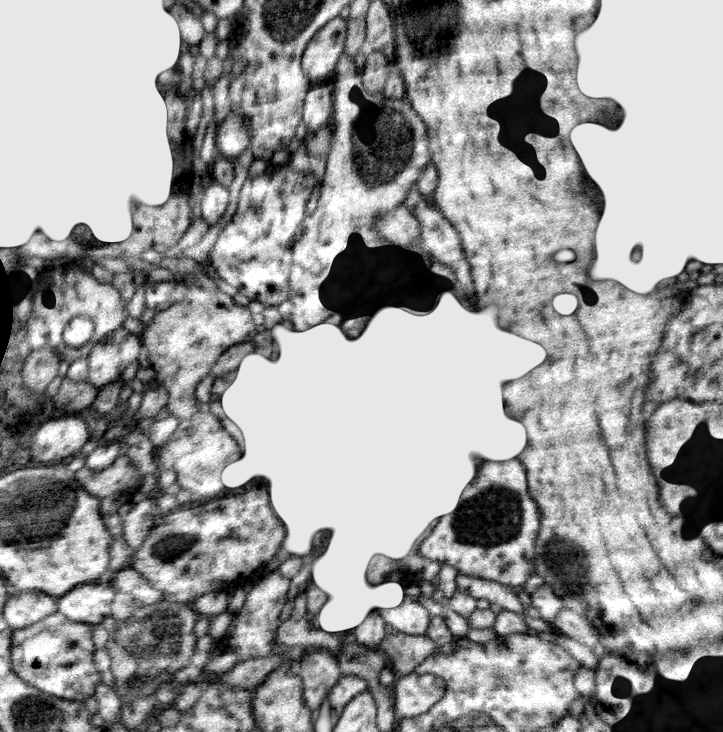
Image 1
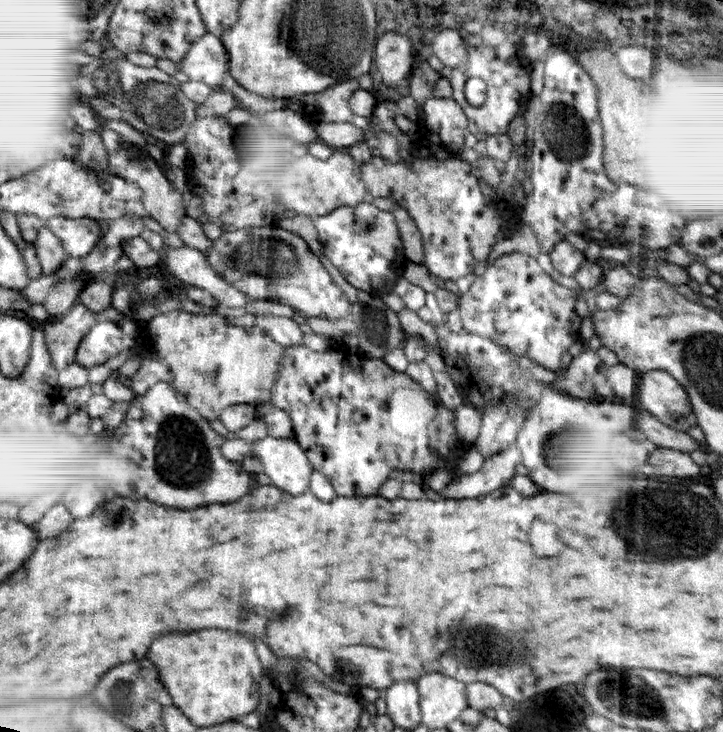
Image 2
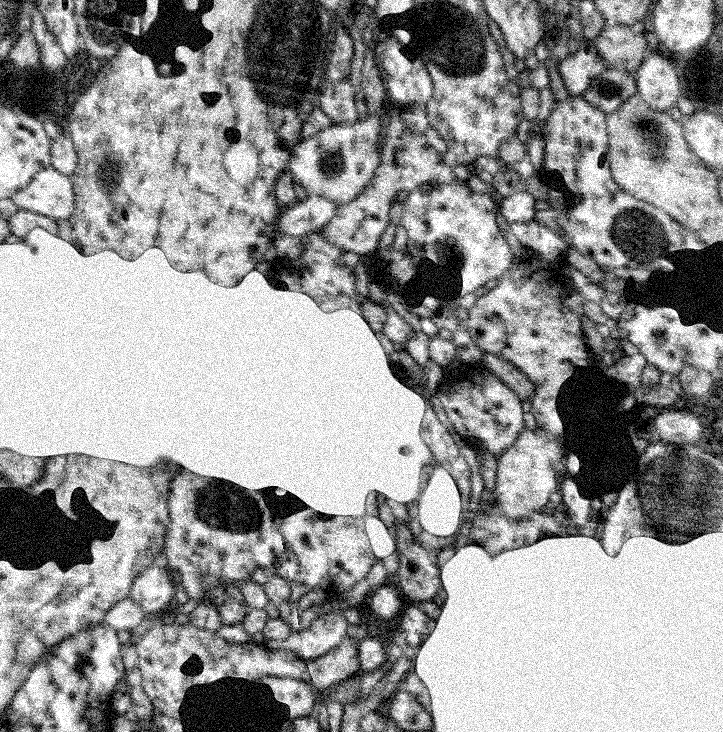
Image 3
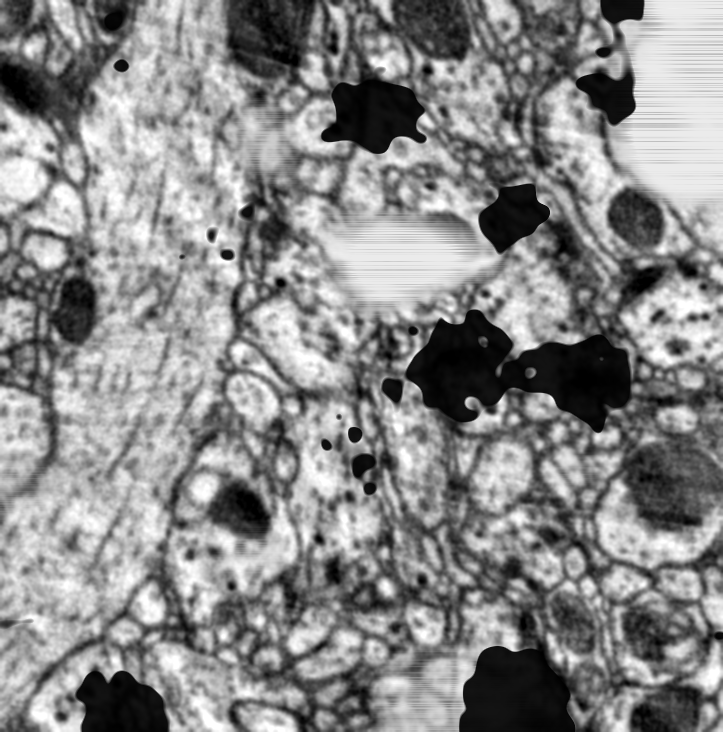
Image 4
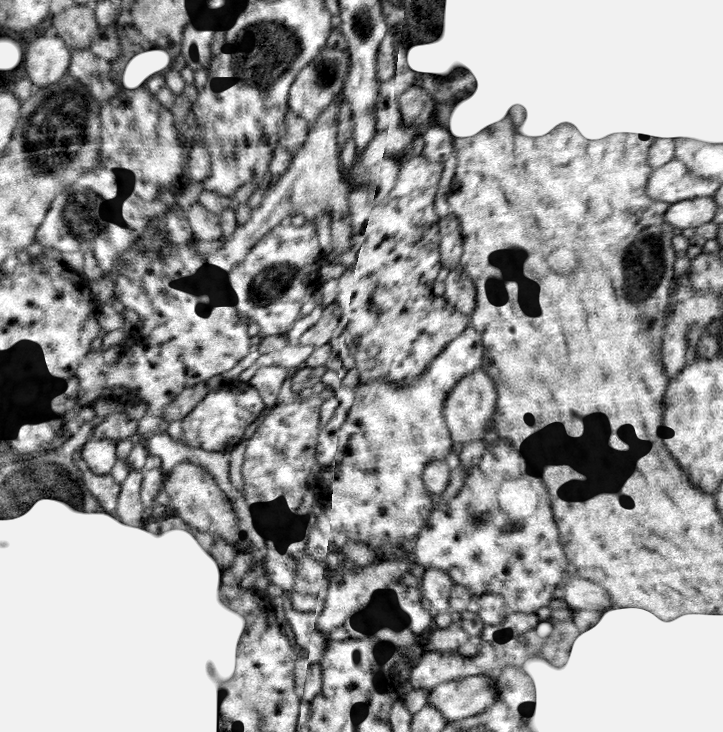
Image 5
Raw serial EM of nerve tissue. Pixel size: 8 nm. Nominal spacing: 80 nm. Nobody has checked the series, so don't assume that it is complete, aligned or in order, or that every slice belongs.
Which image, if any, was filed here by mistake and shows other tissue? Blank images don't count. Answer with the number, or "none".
none

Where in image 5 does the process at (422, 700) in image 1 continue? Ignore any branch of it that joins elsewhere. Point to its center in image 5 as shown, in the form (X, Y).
(466, 698)

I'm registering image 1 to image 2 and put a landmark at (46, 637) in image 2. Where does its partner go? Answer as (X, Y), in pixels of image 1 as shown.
(701, 619)

